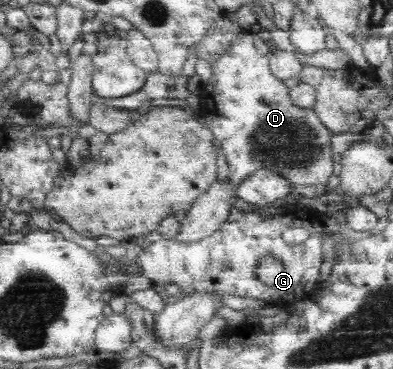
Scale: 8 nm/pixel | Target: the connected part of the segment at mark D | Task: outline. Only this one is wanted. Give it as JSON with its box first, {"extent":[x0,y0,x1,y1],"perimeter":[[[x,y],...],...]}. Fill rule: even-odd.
{"extent":[174,32,337,243],"perimeter":[[[250,32],[238,36],[234,45],[220,59],[211,65],[205,73],[202,73],[197,82],[200,99],[202,100],[198,114],[206,123],[207,128],[215,138],[222,155],[222,164],[229,169],[230,179],[228,183],[214,181],[210,189],[202,195],[198,195],[196,202],[186,213],[186,218],[181,221],[178,235],[174,238],[178,241],[192,243],[200,241],[204,237],[212,235],[223,223],[226,223],[232,207],[239,204],[237,197],[238,186],[252,174],[260,170],[268,170],[274,174],[280,174],[282,178],[290,182],[290,185],[331,185],[333,174],[337,174],[337,165],[334,163],[334,149],[330,132],[325,124],[318,118],[318,114],[312,108],[300,108],[292,103],[290,88],[274,76],[270,69],[270,56],[272,54],[269,40],[264,34]]]}

